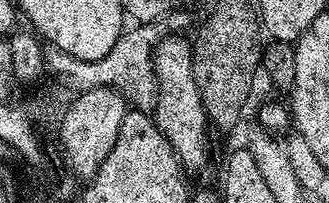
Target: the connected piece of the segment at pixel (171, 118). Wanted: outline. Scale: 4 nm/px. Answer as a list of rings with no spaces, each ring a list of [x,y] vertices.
[[[165,37],[153,47],[153,74],[157,79],[157,104],[152,116],[159,131],[177,152],[177,158],[186,170],[201,169],[209,161],[209,129],[211,122],[205,114],[203,99],[199,99],[199,87],[195,87],[193,74],[193,46],[190,38]]]

